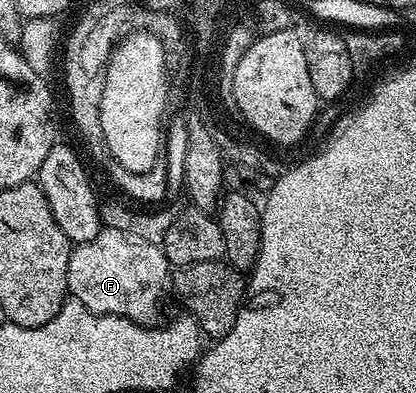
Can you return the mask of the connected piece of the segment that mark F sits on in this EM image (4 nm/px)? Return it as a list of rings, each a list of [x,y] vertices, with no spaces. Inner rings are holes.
[[[102,229],[93,240],[72,249],[67,289],[94,314],[116,314],[134,322],[151,324],[159,314],[159,301],[169,290],[169,263],[160,243],[141,240],[129,232]]]

